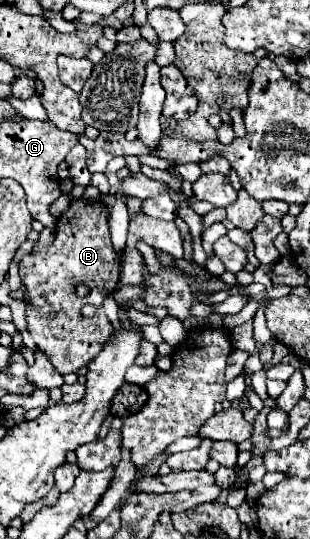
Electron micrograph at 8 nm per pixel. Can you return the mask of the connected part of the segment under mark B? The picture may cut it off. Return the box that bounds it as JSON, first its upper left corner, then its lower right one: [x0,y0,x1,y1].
[18,194,122,374]

